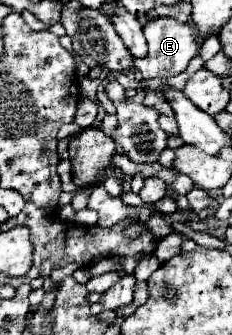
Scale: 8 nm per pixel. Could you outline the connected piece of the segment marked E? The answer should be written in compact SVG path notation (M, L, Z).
M156 17L144 25L144 37L148 43L148 55L144 59L136 59L136 67L144 79L162 79L176 75L188 67L188 63L200 53L202 39L198 37L198 29L186 21L178 21L174 17Z

